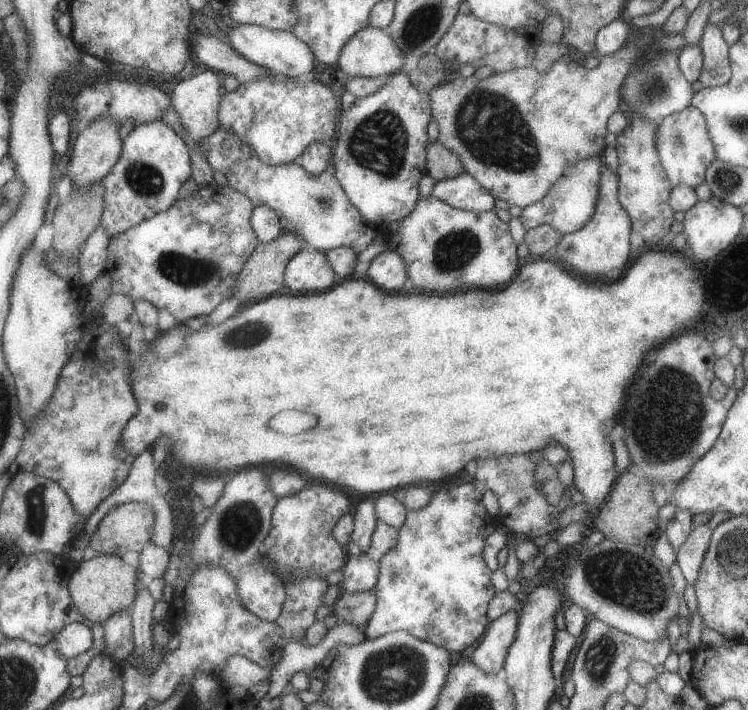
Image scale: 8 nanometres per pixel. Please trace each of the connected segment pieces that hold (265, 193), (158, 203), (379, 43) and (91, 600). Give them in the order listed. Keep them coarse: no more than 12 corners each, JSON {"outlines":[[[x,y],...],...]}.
{"outlines":[[[221,126],[200,146],[229,186],[315,249],[359,253],[377,229],[335,174],[267,164]],[[160,120],[135,127],[102,180],[113,237],[180,199],[190,146]],[[363,27],[342,50],[348,77],[399,72],[404,54],[385,30]],[[118,554],[81,560],[75,606],[105,623],[131,609],[141,572]]]}

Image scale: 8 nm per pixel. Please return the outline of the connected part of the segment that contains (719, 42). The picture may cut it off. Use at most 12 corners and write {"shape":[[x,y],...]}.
{"shape":[[706,23],[699,44],[705,87],[732,75],[720,25]]}

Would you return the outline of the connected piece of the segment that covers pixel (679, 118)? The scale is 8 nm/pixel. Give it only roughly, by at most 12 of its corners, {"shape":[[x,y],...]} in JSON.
{"shape":[[689,105],[659,120],[655,140],[673,187],[694,189],[716,156]]}

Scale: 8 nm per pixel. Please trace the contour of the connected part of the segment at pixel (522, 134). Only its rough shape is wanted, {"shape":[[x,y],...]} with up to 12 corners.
{"shape":[[658,28],[428,92],[436,140],[525,208],[601,157]]}

